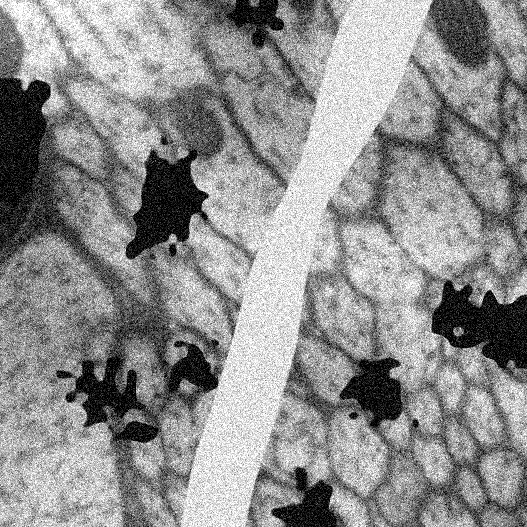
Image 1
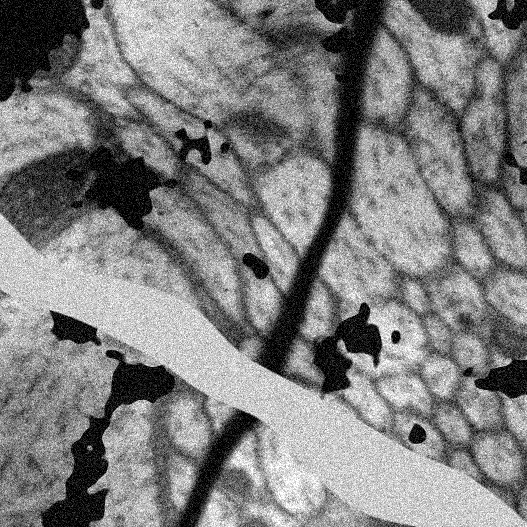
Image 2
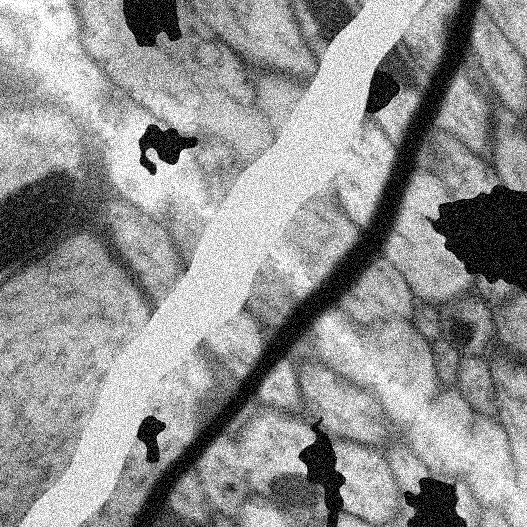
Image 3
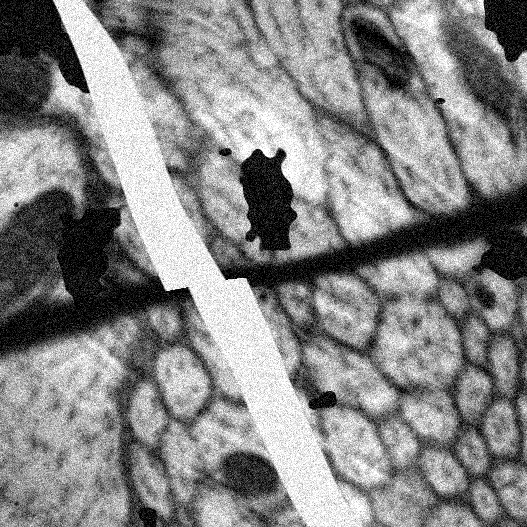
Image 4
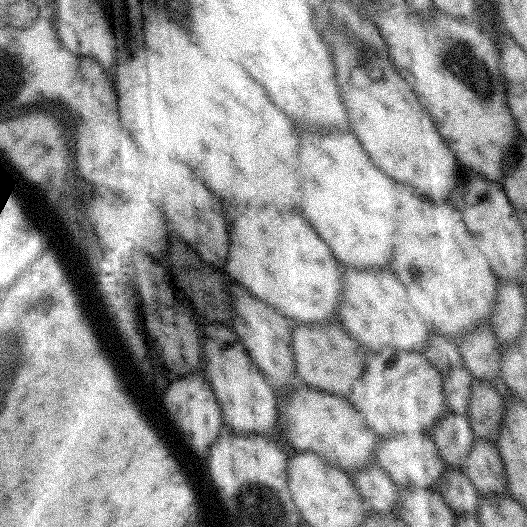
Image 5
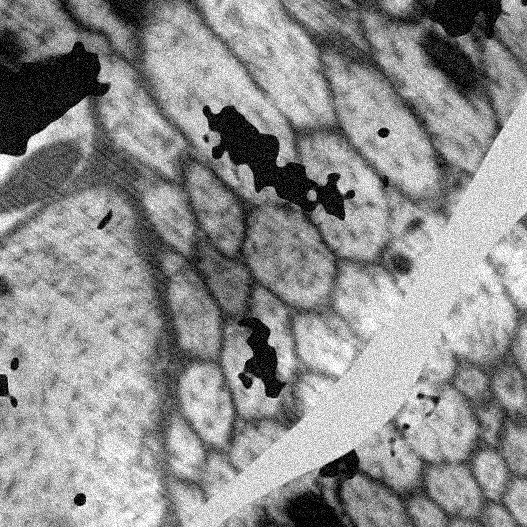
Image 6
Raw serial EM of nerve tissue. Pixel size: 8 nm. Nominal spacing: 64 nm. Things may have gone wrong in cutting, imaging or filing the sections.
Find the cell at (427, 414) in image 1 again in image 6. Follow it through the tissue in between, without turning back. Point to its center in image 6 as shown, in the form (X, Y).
(454, 487)

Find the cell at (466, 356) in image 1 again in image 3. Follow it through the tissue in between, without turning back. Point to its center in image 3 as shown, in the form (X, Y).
(474, 384)

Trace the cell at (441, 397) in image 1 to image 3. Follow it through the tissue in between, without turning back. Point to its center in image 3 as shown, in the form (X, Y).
(452, 412)

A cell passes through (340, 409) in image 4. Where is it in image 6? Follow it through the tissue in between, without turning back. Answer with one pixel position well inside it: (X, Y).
(385, 521)

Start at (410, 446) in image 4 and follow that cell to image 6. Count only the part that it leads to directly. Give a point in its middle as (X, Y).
(432, 522)

